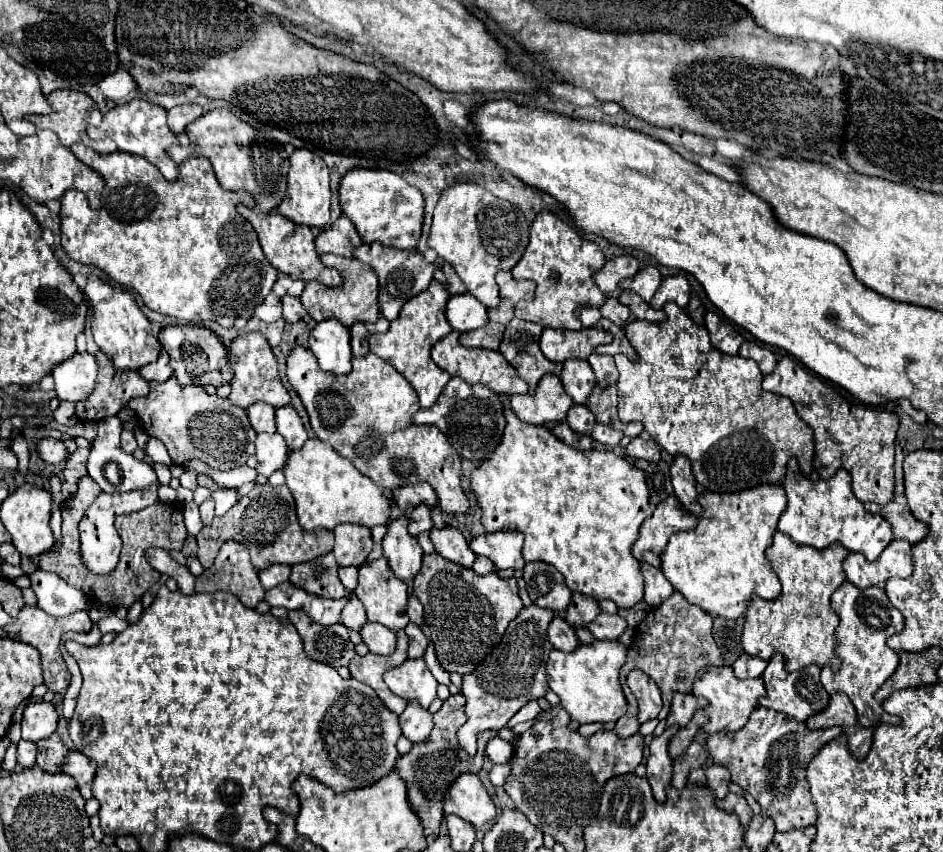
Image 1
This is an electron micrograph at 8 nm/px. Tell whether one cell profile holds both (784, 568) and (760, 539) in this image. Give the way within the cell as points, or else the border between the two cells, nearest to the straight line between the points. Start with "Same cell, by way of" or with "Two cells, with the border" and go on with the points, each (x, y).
Two cells, with the border (779, 595), (782, 591), (782, 585), (773, 569), (771, 569), (771, 564), (766, 556), (768, 548), (773, 544), (773, 537), (776, 532)

